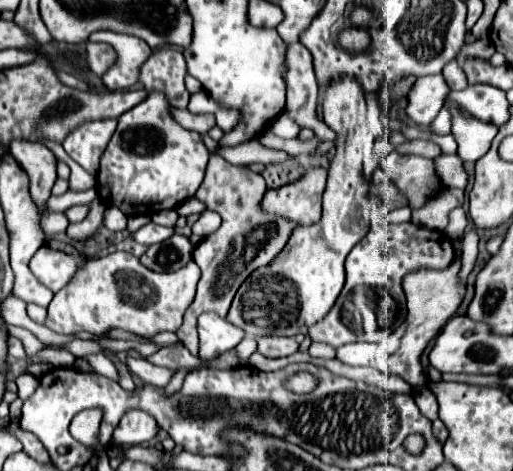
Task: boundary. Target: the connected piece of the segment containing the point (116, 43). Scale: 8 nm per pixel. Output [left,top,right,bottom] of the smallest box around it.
[93,31,151,91]

